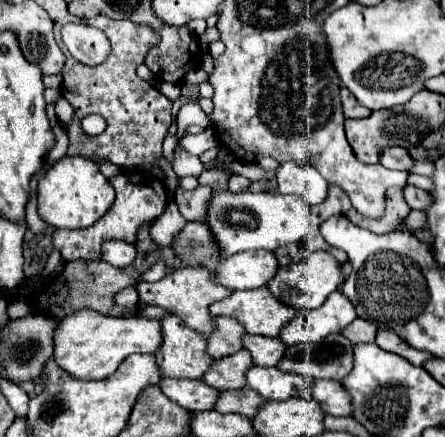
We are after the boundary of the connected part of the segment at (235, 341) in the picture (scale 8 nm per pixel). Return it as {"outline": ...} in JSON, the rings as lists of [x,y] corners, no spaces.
{"outline":[[[216,317],[216,331],[208,335],[208,355],[214,359],[228,357],[242,349],[240,339],[246,335],[244,325],[232,317]]]}

